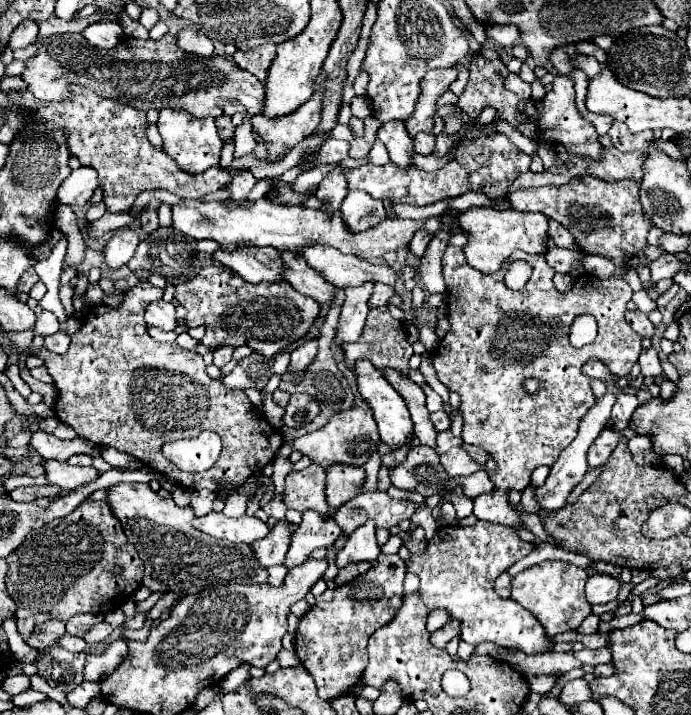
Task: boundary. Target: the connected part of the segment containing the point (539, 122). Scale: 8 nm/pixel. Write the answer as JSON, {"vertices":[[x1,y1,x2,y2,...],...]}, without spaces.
{"vertices":[[481,53,471,63,471,77,459,95,457,105,471,117,471,121,477,121,479,113,485,107,493,107,497,111,495,119,507,121,513,125,519,133,523,133,527,139,535,143,561,143,565,145,571,153,579,157,589,157,593,161,603,159,603,145,599,143,599,133,595,131,593,123,589,123,585,117,581,117,577,105,575,105,575,89,573,81,569,77,555,77,553,89,539,101,517,101,511,91,504,87,504,80,509,74,509,70,501,59,487,59]]}

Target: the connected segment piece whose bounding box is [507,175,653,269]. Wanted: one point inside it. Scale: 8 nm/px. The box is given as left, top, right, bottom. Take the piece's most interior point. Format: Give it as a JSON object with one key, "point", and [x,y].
{"point":[605,218]}

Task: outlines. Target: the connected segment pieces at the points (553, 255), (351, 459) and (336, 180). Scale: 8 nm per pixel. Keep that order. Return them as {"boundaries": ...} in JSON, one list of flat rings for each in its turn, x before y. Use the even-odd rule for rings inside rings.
{"boundaries":[[[549,247,545,251,545,259,557,273,569,273,573,263,581,259,581,251,569,251,569,249,561,249,561,247,551,249]],[[361,401,359,405,351,407,351,411,341,411,341,415,333,415,333,419,323,429,297,437,293,441,293,449,303,451,303,455,307,455,313,463,319,463,321,467,331,467,337,463,361,467,377,449,377,443,379,435,377,435,377,425,373,423,373,413,369,411,369,405]],[[341,167,333,169,333,171,321,181,321,185,319,185,317,193,315,193,315,197,323,203,323,207,321,207,323,213,333,215,333,213,339,209,341,201,345,199,345,195,349,193,349,189,345,187,345,179,341,179,341,171,343,171]]]}

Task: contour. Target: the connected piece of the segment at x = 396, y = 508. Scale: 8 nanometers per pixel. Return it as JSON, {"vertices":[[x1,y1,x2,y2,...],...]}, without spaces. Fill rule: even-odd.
{"vertices":[[367,491,345,503,345,507,337,509,333,513,333,519,343,529,345,535,349,535,359,523,365,523,367,519,373,519,377,527,391,529,399,525,405,519,411,519,419,505,409,499,393,499,385,491]]}

